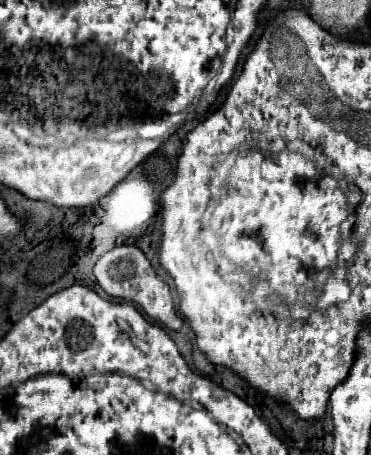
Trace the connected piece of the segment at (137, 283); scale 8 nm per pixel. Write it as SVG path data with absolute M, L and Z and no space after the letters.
M120 245L120 247L114 247L112 251L104 253L94 265L94 275L96 275L96 281L100 283L100 287L110 297L132 301L146 315L160 321L164 327L168 327L172 331L178 331L184 325L184 319L180 319L182 315L176 311L176 305L174 305L168 283L154 271L152 263L148 261L148 257L142 253L140 247L136 247L136 245Z

